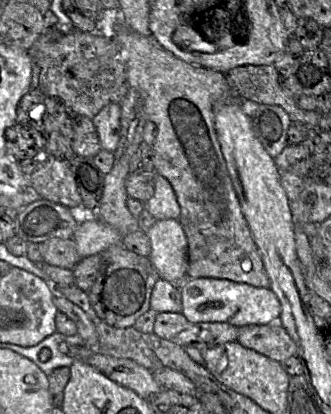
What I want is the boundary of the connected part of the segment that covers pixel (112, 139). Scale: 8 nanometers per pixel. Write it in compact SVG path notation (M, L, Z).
M119 103L105 106L93 119L101 148L114 153L118 147L121 130L121 107Z

